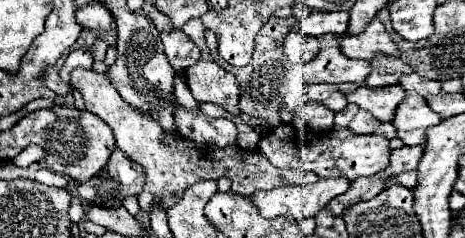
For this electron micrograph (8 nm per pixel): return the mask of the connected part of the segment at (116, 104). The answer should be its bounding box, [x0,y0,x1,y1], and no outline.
[71,68,319,212]

